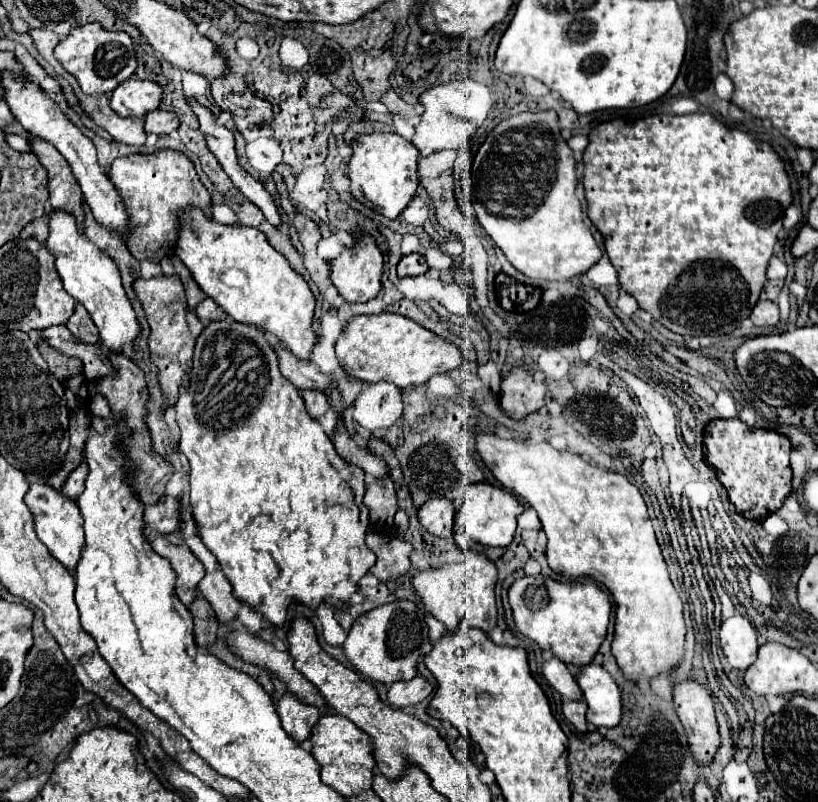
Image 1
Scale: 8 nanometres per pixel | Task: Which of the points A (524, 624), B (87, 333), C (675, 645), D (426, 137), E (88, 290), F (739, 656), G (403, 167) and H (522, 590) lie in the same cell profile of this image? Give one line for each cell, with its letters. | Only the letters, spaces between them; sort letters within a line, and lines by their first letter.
A H
B
C
D
E
F
G

